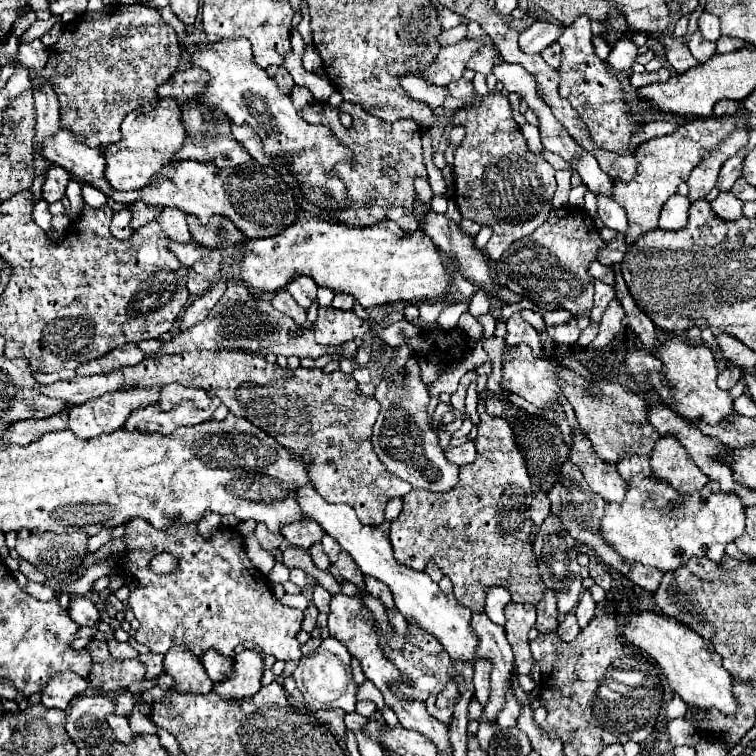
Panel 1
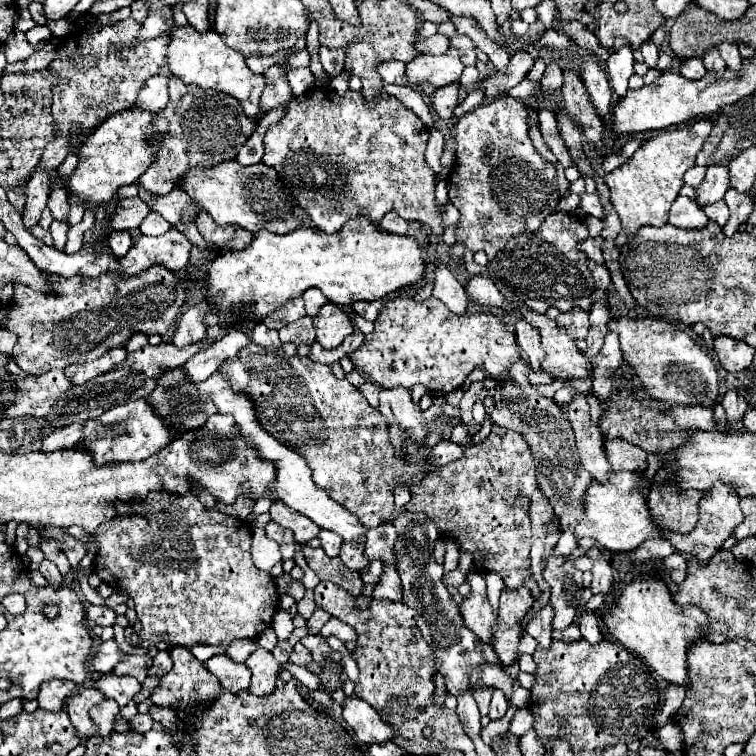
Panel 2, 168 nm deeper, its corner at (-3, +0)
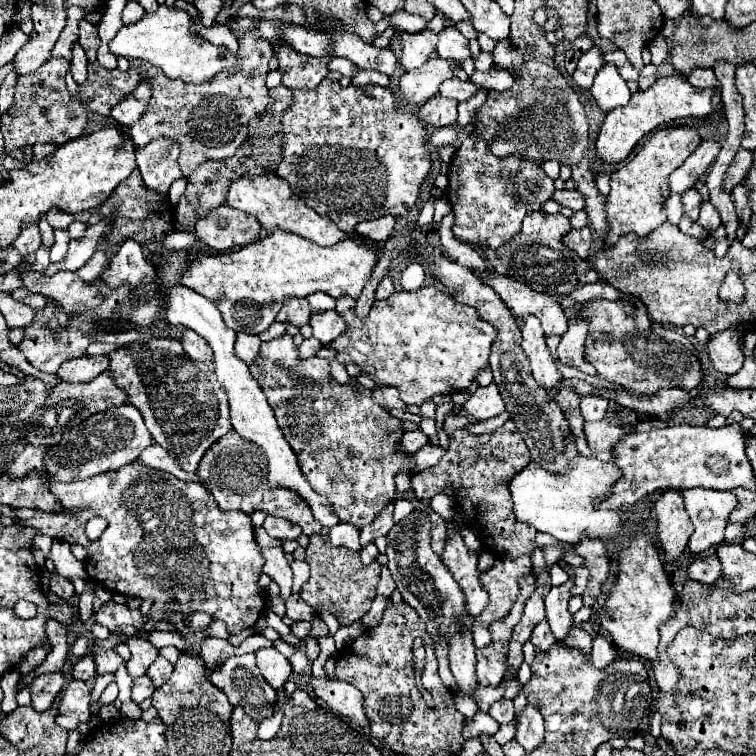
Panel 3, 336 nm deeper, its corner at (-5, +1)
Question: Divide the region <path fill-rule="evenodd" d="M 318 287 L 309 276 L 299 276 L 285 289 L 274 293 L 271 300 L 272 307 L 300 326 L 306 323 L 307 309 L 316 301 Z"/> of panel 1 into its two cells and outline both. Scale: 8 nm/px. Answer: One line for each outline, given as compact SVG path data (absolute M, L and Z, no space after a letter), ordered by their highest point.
M299 276L299 278L293 279L285 290L293 296L294 300L298 302L304 309L310 308L312 303L316 301L316 291L318 291L316 282L309 278L309 276Z
M285 289L274 293L271 304L279 313L290 317L297 326L306 323L307 309L302 308Z

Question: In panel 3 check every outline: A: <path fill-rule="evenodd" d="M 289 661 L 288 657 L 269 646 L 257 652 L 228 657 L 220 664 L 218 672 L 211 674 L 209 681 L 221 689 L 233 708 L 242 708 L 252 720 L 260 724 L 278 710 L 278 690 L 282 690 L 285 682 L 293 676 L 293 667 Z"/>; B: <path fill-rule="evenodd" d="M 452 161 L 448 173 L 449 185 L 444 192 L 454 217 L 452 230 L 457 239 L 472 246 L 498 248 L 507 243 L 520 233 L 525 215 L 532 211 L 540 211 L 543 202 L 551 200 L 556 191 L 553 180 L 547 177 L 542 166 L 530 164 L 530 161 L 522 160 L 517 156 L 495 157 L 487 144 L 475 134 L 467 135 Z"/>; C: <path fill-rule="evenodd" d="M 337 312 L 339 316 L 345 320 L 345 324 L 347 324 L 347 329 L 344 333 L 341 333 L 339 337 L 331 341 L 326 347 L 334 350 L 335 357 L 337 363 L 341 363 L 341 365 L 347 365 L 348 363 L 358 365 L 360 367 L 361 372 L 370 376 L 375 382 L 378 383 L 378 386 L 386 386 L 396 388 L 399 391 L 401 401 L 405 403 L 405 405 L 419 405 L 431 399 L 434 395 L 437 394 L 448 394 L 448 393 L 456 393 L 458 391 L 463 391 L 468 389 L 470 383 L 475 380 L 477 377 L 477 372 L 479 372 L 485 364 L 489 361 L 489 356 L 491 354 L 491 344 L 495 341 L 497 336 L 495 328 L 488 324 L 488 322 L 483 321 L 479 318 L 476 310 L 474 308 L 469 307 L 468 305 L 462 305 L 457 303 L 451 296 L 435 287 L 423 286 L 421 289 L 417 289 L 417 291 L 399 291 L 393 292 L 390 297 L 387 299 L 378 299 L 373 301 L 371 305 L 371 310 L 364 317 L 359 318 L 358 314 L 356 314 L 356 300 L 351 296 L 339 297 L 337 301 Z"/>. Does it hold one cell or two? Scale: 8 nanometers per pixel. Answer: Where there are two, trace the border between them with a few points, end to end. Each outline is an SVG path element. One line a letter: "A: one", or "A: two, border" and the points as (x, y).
A: two, border (254, 652), (255, 663), (260, 673), (277, 690)
B: one
C: one

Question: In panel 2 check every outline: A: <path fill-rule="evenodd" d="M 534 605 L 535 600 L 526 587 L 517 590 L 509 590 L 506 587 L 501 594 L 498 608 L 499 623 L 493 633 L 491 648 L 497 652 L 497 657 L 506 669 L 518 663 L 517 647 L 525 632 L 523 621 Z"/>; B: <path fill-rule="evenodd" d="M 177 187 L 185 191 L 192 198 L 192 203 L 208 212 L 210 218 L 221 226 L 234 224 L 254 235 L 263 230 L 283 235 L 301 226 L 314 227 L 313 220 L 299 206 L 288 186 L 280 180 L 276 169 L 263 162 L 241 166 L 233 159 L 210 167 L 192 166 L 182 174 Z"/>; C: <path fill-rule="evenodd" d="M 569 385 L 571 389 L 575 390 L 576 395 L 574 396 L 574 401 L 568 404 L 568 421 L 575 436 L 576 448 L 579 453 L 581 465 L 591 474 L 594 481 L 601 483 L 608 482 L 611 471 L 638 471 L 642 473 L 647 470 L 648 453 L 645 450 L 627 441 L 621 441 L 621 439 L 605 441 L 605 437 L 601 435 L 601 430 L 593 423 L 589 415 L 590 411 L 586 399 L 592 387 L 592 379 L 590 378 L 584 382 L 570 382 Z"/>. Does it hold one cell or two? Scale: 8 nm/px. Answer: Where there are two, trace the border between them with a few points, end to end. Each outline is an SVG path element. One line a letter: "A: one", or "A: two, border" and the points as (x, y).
A: one
B: one
C: two, border (606, 441), (605, 450), (612, 470)

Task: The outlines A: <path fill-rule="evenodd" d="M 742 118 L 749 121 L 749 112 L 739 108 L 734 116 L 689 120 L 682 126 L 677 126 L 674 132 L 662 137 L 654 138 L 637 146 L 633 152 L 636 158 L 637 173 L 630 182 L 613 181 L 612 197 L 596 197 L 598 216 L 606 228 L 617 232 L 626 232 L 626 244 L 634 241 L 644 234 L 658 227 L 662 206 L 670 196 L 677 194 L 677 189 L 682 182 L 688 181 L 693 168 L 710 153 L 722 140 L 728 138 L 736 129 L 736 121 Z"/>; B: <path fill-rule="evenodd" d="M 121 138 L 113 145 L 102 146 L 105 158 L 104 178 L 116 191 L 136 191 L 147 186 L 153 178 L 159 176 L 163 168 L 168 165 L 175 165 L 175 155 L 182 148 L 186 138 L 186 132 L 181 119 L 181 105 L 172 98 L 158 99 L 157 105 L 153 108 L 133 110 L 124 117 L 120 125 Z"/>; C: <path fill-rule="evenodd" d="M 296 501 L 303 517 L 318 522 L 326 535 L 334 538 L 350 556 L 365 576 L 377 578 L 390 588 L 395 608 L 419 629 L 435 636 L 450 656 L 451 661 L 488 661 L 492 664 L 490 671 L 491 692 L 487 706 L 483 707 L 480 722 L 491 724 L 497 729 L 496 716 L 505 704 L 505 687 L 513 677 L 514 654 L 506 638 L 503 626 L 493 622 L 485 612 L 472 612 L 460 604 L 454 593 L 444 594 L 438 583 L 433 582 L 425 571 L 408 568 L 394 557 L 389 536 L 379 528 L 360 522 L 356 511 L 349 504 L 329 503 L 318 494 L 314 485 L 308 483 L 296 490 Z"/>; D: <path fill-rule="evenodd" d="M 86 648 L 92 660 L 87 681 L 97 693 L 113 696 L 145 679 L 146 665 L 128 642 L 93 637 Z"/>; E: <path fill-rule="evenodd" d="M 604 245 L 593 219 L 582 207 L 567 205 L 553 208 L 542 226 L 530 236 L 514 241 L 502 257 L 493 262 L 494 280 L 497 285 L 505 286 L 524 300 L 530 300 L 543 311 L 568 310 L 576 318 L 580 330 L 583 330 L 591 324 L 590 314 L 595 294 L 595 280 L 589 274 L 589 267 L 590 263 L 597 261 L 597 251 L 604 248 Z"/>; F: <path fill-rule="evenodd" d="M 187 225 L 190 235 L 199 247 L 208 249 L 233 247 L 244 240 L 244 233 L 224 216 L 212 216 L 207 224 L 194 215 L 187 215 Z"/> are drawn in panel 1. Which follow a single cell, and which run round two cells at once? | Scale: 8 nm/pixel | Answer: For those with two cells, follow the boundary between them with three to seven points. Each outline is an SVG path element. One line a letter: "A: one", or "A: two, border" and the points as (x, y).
A: two, border (611, 198), (625, 212), (627, 221), (625, 231)
B: one
C: two, border (472, 612), (469, 626), (477, 637), (475, 660)
D: two, border (107, 639), (107, 650), (114, 657), (118, 659), (138, 659)
E: one
F: one

